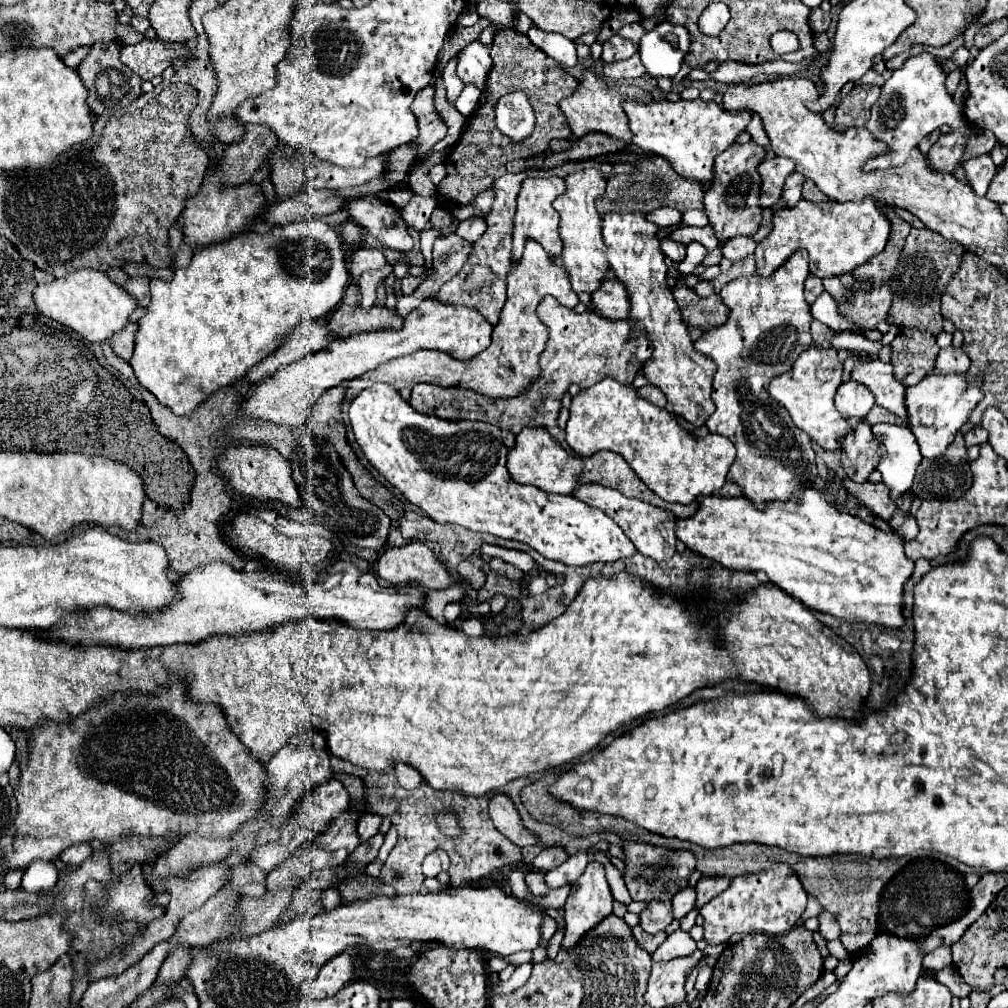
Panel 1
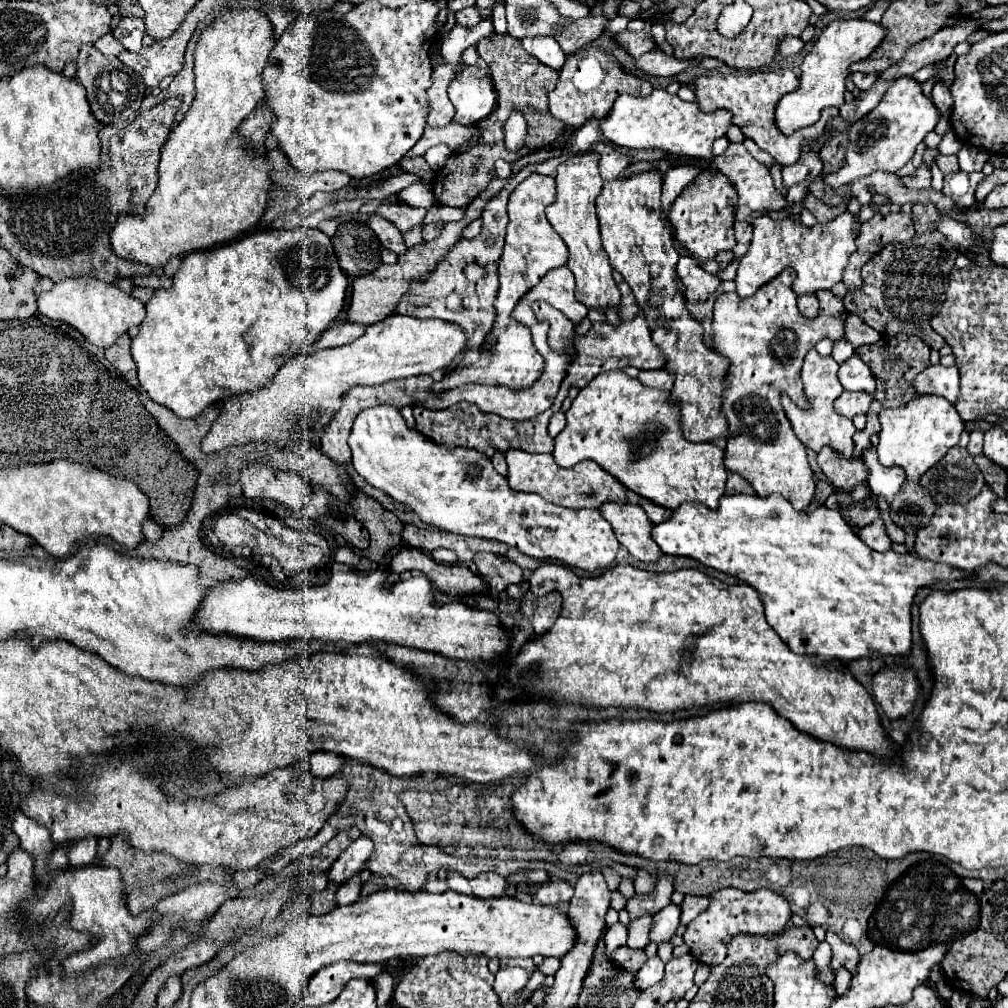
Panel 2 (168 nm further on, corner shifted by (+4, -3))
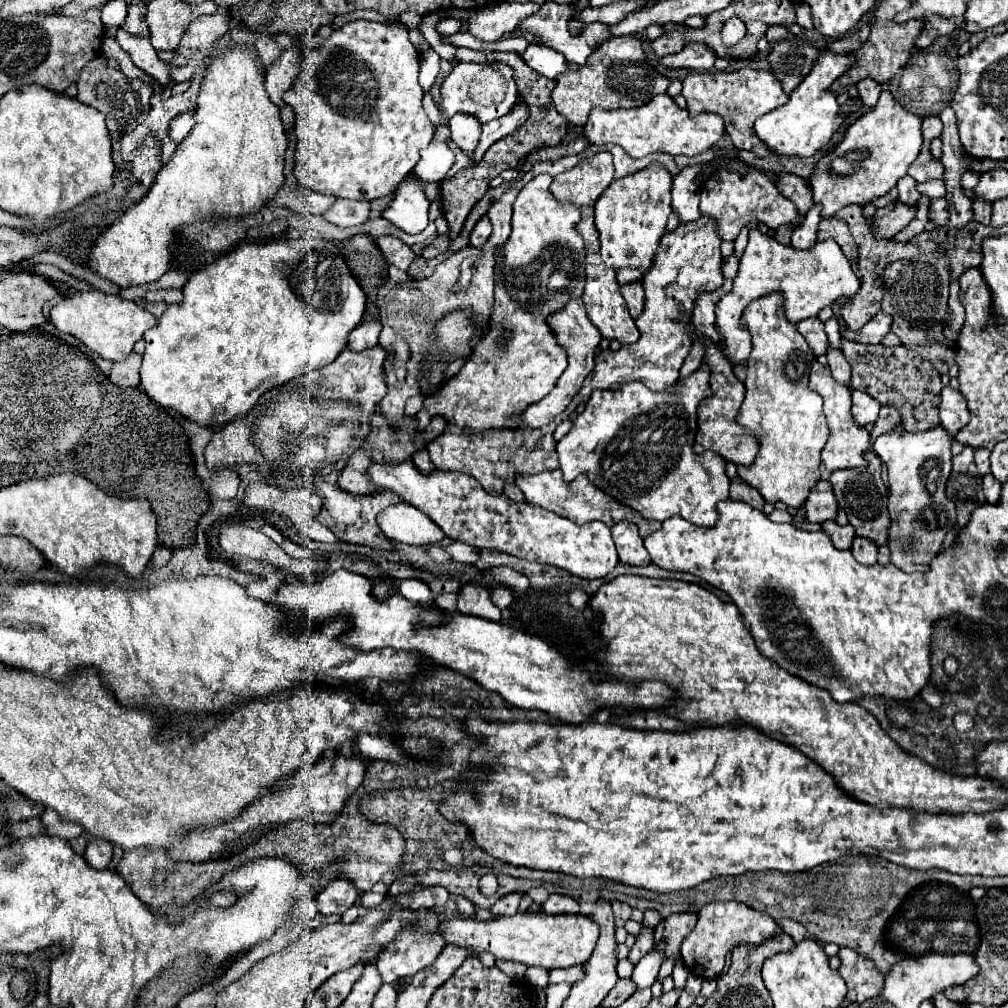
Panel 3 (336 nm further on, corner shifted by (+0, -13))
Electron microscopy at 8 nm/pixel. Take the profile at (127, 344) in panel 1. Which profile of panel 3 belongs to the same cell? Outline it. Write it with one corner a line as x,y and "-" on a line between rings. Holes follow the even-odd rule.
132,352
126,360
122,362
114,362
112,366
112,372
110,372
110,382
112,384
118,384
122,388
136,388
140,384
140,376
138,376
138,370
140,370
140,364
142,364
142,356

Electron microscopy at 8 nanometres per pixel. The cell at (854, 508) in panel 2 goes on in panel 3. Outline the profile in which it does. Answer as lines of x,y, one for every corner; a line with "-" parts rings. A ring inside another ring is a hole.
826,520
826,522
822,522
820,524
822,528
822,532
826,532
826,534
830,534
830,540
834,542
834,546
838,548
838,550
848,550
850,548
850,544
852,544
852,540
854,540
854,528
850,526
850,524
846,524
846,526
838,526
834,520

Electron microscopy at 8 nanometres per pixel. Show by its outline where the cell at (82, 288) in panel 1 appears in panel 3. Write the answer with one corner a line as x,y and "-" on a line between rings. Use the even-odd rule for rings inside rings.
100,290
76,292
64,298
50,310
50,320
60,332
72,334
82,344
86,344
86,348
98,352
104,360
112,360
112,362
128,358
132,354
134,344
142,338
142,334
148,328
156,326
158,322
148,310
140,308
138,304
122,300
120,296
104,294

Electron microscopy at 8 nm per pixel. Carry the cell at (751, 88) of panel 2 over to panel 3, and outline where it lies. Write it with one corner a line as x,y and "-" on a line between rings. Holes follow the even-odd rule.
740,68
734,72
690,72
684,78
682,96
688,102
688,112
692,116
702,112
716,112
724,118
724,126
732,138
736,150
750,150
760,156
768,156
770,150
754,134
754,122
762,114
776,108
776,104
786,104
788,96
782,92
780,82
770,74
754,68

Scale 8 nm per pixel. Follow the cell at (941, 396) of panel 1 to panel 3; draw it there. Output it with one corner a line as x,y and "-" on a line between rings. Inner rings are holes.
942,426
926,432
888,432
876,438
874,452
888,470
888,512
890,512
890,564
904,572
926,572
938,554
946,534
956,526
956,506
946,498
946,482
952,470
952,438

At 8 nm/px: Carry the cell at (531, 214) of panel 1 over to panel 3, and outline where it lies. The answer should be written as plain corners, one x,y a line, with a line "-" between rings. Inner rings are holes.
538,174
532,178
518,194
514,202
514,214
512,214
512,234
506,240
506,244
498,246
494,252
494,312
490,332
482,342
478,342
474,350
474,358
470,358
462,370
442,386
442,390
434,396
428,396
424,400
424,408
416,414
418,426
416,430
426,430
432,418
442,416
448,424
456,424
460,428
466,428
468,432
482,432
482,430
512,430
520,428
520,422
514,420
514,416
522,416
522,412
532,406
534,402
542,400
558,382
562,372
568,366
568,358
564,348
558,344
556,334
552,334
548,326
548,316
554,314
558,308
566,306
566,302
572,298
580,298
584,294
584,282
586,282
586,254
584,254
584,240
576,230
576,224
580,222
580,212
572,204
562,204
550,194
550,182
552,176
-
504,328
510,328
512,338
506,344
506,348
496,346
498,334
502,334

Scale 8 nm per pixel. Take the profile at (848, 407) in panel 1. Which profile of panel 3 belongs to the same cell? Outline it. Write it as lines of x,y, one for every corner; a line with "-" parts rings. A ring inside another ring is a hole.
864,392
852,394
852,416
858,426
866,426
870,422
876,422
878,410
880,410
880,404
872,396
868,396

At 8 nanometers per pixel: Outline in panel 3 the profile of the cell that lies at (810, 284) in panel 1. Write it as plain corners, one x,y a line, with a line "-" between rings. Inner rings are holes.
816,316
798,322
796,328
806,338
806,342
808,342
810,350
814,352
814,356
820,356
820,354
826,352
828,338
826,338
826,332
824,332
824,324

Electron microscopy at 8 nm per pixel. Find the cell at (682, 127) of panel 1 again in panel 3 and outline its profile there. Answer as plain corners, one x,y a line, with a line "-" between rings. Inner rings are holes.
662,94
648,104
630,110
602,110
596,106
584,126
584,136
590,144
618,144
632,158
642,158
652,152
698,156
704,150
712,148
724,136
724,122
718,114
710,112
690,116
688,110
678,108
668,94

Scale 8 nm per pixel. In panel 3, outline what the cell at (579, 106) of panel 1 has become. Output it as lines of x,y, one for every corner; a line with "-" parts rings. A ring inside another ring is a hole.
640,34
620,36
604,42
584,66
574,66
568,62
568,70
558,76
556,88
552,90
552,100
556,110
574,126
584,126
588,114
594,106
613,110
618,108
636,108
650,102
654,96
668,90
670,80
656,72
650,60
644,54

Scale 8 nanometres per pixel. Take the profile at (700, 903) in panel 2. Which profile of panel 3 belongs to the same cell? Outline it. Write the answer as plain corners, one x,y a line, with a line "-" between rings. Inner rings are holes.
670,914
664,920
664,956
666,958
678,958
680,956
680,944
682,940
694,930
696,926
696,914

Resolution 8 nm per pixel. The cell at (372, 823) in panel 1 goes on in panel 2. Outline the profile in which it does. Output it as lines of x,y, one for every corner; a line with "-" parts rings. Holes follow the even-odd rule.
360,836
356,840
352,840
352,844
332,864
328,878
334,882
346,882
352,874
362,870
364,862
370,858
372,850
374,850
374,842
368,836

